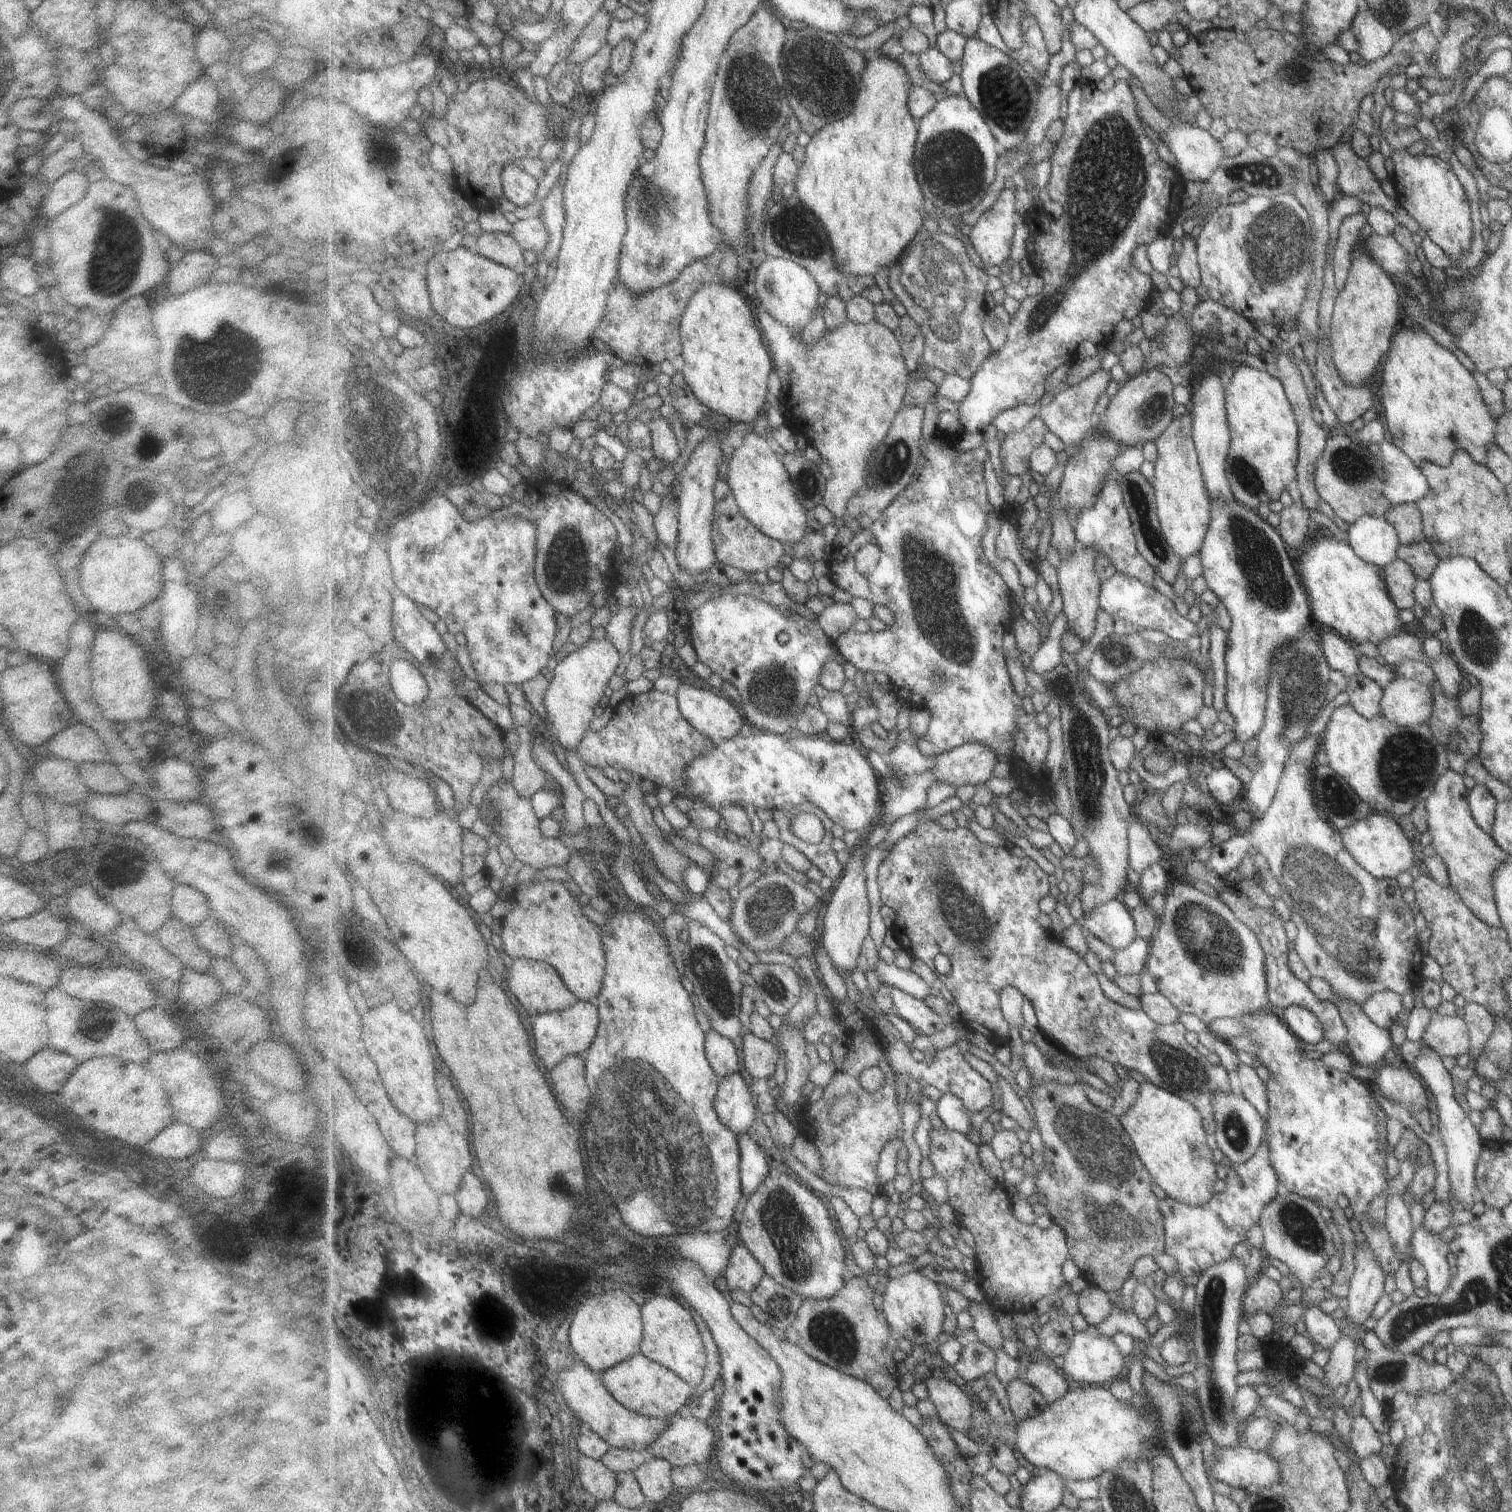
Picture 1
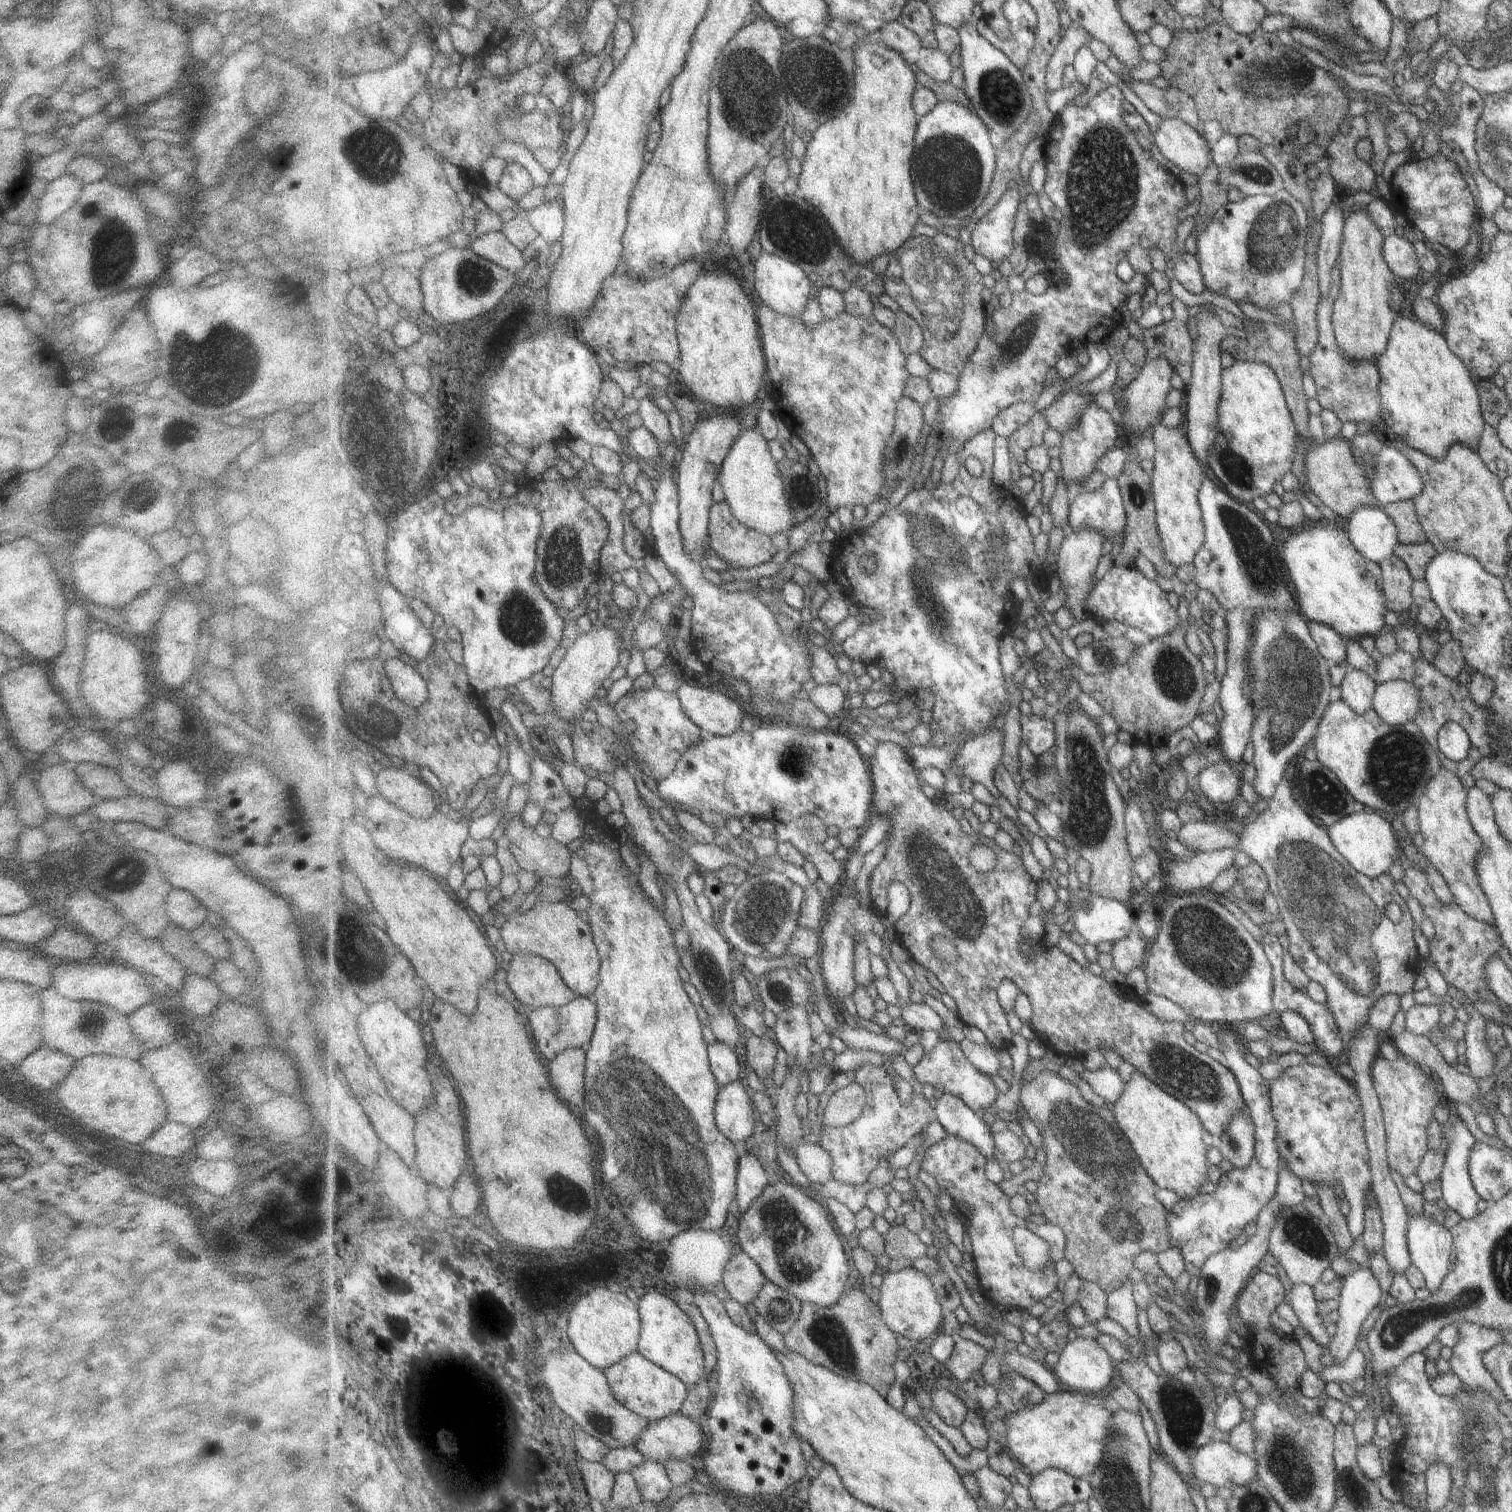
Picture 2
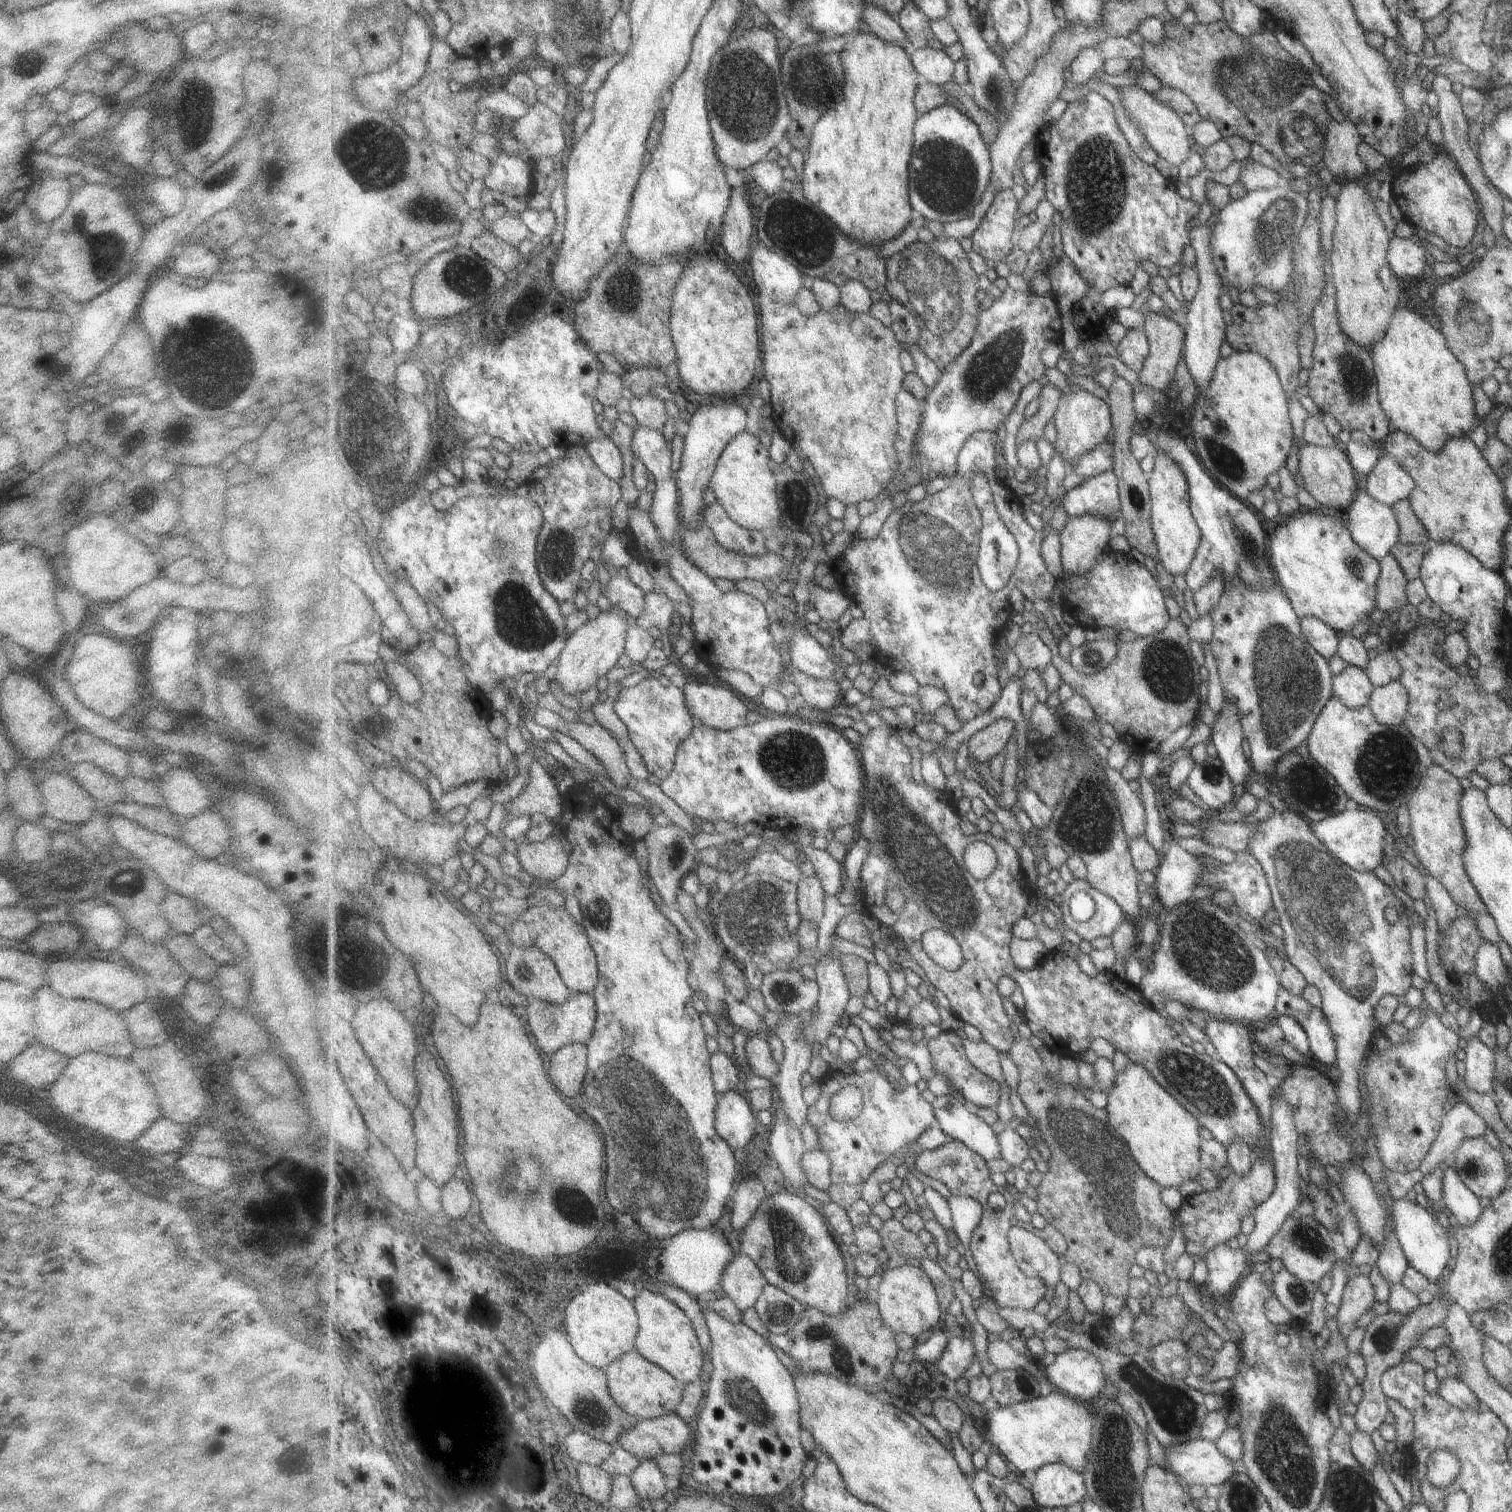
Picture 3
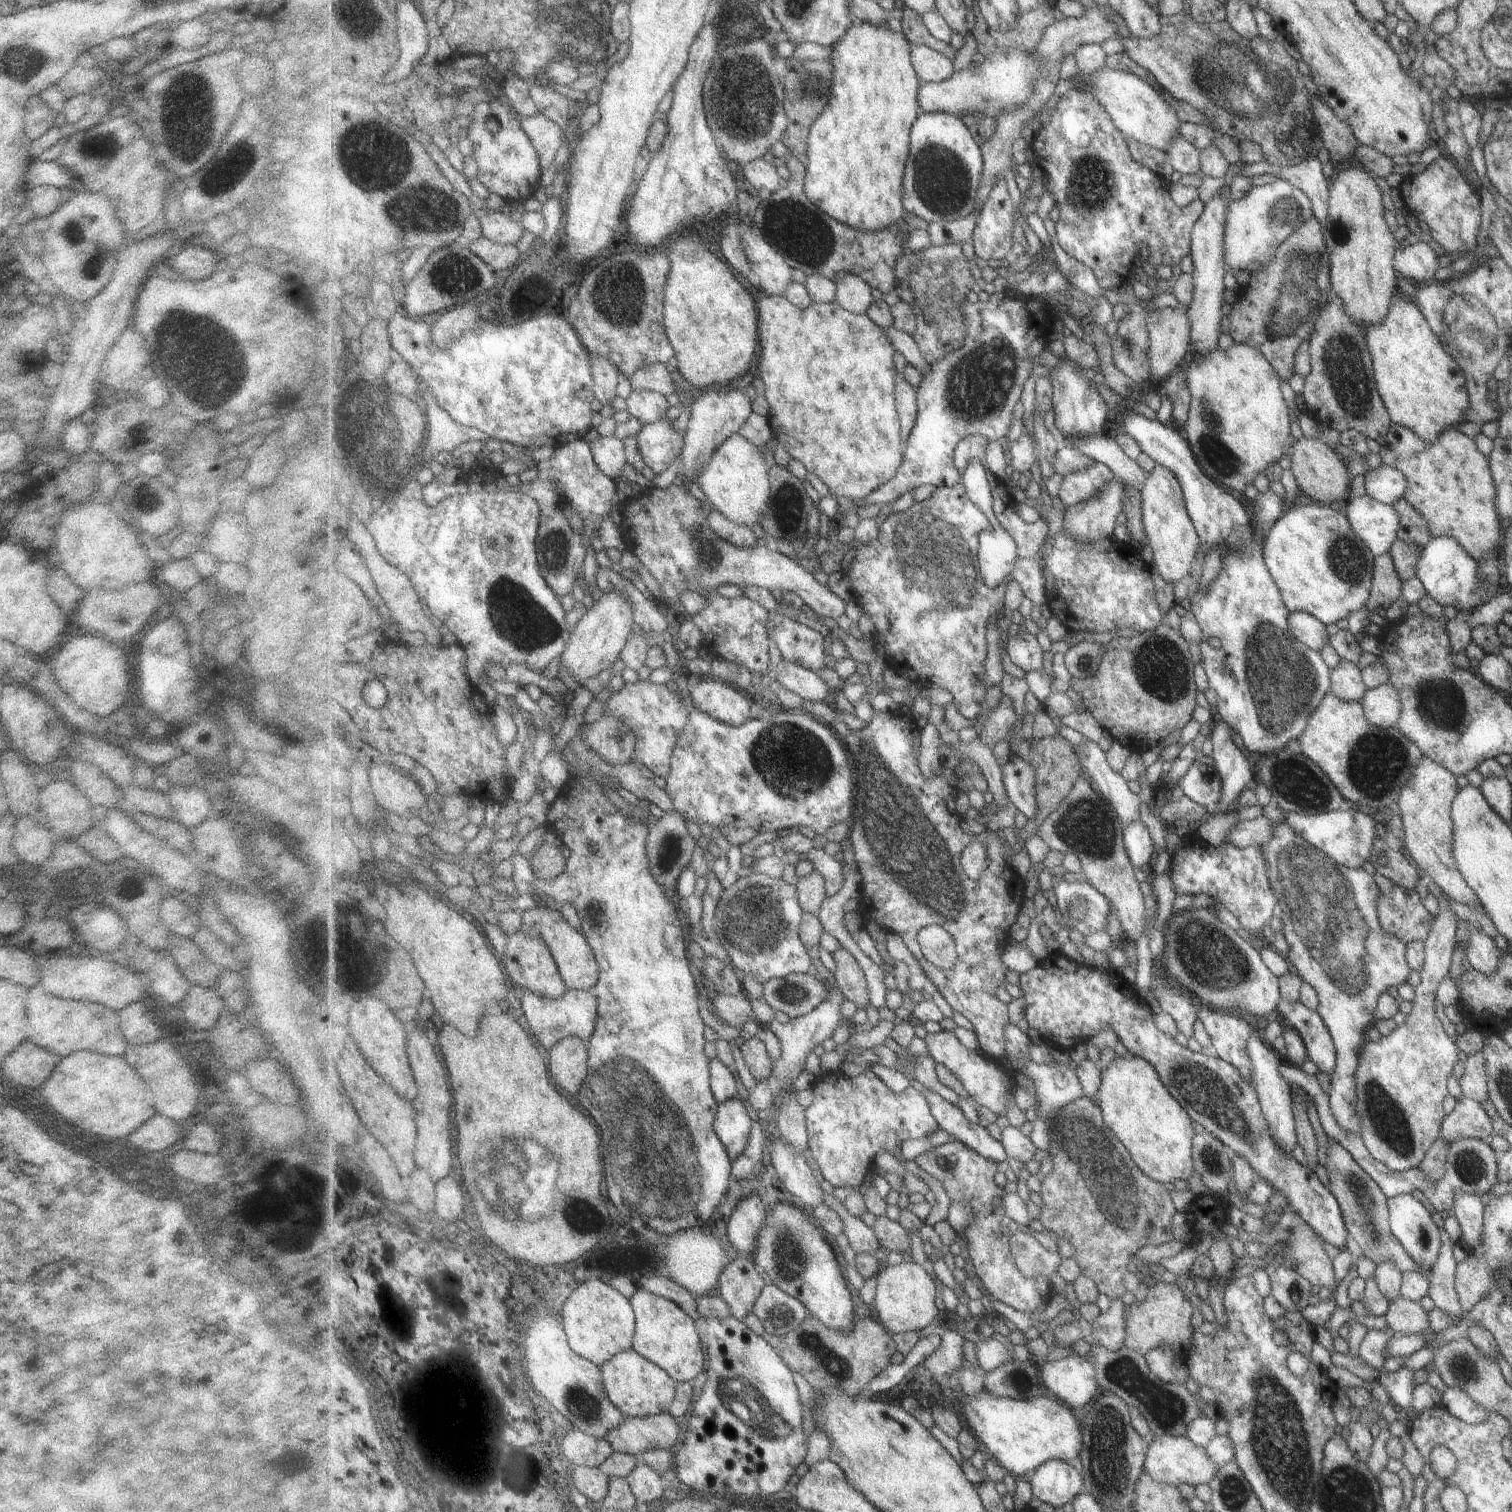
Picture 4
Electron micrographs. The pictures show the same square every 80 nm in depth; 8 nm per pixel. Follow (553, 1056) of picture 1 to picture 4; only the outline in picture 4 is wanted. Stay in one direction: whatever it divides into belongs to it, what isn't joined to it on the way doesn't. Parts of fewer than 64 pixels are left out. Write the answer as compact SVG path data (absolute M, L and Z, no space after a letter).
M520 988L520 991L522 1010L529 1018L531 1030L548 1052L565 1037L577 1036L589 1040L594 1033L598 1025L598 998L591 990L569 989L560 999L552 999L529 989Z

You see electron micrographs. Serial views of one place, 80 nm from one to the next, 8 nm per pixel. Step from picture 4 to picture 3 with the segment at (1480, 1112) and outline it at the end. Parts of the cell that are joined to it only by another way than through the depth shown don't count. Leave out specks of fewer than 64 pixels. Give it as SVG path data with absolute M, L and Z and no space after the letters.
M1453 1099L1450 1110L1444 1111L1433 1142L1427 1154L1418 1164L1422 1176L1435 1170L1439 1162L1447 1161L1454 1154L1460 1143L1469 1137L1484 1134L1486 1124L1466 1102Z

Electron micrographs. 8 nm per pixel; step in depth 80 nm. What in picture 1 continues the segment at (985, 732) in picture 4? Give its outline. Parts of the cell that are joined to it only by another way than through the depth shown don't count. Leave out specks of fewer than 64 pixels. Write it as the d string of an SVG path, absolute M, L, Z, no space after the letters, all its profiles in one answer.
M967 743L938 755L930 772L937 783L977 786L993 779L993 769L999 760L990 747Z

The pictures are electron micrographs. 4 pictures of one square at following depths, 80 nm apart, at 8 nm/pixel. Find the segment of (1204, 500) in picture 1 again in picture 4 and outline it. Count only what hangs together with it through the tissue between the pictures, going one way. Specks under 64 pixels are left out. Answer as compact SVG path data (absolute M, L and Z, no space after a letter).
M1156 463L1149 473L1150 475L1146 478L1142 488L1142 517L1146 543L1152 549L1152 567L1156 568L1167 582L1175 584L1177 581L1186 580L1188 574L1191 572L1192 566L1198 556L1201 538L1191 515L1188 513L1186 495L1184 494L1182 483L1179 482L1176 474L1159 463Z

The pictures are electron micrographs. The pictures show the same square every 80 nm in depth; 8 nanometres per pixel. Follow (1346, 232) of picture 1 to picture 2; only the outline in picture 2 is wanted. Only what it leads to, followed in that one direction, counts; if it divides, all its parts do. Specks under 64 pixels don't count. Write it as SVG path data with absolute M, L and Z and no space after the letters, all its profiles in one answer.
M1335 259L1330 270L1330 289L1326 297L1321 297L1316 306L1316 329L1318 332L1315 346L1308 354L1308 373L1315 386L1315 400L1321 408L1329 409L1339 419L1339 422L1367 422L1369 429L1379 431L1375 423L1380 416L1380 402L1378 397L1378 372L1371 361L1348 361L1338 351L1338 345L1332 331L1331 308L1337 296L1339 282L1339 263Z

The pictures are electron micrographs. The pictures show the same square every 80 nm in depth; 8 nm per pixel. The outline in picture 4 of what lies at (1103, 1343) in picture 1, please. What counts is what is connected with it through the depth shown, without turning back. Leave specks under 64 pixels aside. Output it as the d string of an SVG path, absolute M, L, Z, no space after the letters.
M1079 1354L1040 1363L1040 1378L1051 1396L1071 1408L1085 1406L1102 1390L1096 1368Z

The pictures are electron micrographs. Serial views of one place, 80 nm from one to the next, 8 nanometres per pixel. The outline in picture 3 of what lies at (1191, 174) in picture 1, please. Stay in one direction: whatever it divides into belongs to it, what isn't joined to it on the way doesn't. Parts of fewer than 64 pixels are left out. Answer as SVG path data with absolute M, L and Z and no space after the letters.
M1138 83L1135 86L1119 88L1119 90L1123 97L1123 105L1130 114L1131 122L1137 124L1157 156L1164 158L1170 164L1179 166L1194 153L1202 152L1192 133L1192 128L1188 127L1173 109L1159 102L1148 87Z

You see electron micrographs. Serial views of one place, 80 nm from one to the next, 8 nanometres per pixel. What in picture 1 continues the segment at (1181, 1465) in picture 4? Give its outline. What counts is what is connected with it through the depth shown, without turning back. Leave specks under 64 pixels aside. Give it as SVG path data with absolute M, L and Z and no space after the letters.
M1240 1445L1215 1447L1215 1461L1208 1466L1210 1479L1226 1483L1233 1489L1259 1493L1262 1489L1279 1490L1277 1462L1265 1451L1251 1451Z

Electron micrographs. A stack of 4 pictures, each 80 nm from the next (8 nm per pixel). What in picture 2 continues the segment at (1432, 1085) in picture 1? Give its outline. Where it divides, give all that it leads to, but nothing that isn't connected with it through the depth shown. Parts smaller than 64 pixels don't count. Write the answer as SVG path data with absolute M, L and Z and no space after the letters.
M1444 1099L1442 1106L1448 1111L1448 1115L1447 1120L1440 1125L1440 1131L1444 1133L1447 1144L1442 1169L1438 1176L1441 1200L1447 1205L1447 1208L1455 1211L1461 1220L1467 1220L1475 1214L1475 1204L1477 1204L1479 1199L1471 1184L1467 1168L1469 1151L1476 1139L1471 1135L1471 1132L1465 1127L1465 1123L1460 1118L1454 1119L1456 1112L1451 1101Z

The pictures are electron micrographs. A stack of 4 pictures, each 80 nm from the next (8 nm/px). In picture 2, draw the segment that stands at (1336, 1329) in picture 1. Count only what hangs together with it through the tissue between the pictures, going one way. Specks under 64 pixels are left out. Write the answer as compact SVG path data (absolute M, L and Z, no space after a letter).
M1288 1282L1284 1288L1284 1302L1291 1307L1309 1338L1322 1347L1327 1347L1332 1328L1327 1319L1317 1312L1316 1300L1312 1297L1310 1287Z

